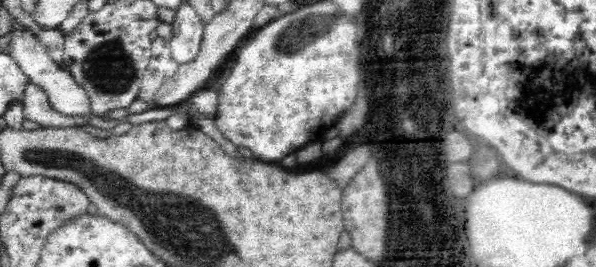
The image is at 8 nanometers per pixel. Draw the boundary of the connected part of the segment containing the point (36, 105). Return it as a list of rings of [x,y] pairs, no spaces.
[[[27,83],[22,98],[24,120],[37,122],[43,128],[82,127],[89,122],[89,116],[63,116],[55,112],[49,104],[46,92],[37,88],[33,83]]]

